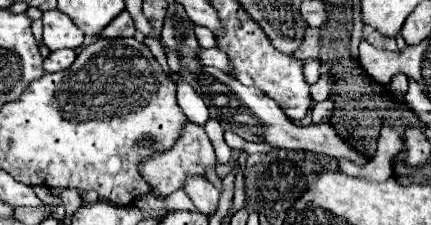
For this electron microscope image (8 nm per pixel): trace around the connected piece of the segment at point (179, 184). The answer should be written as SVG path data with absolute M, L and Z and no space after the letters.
M194 124L186 126L180 142L176 142L176 146L172 146L172 150L164 152L164 154L156 154L140 164L140 172L144 174L144 180L150 182L152 192L160 198L166 198L168 194L176 192L178 188L184 188L188 176L206 176L208 168L216 168L214 148L212 148L206 132Z

